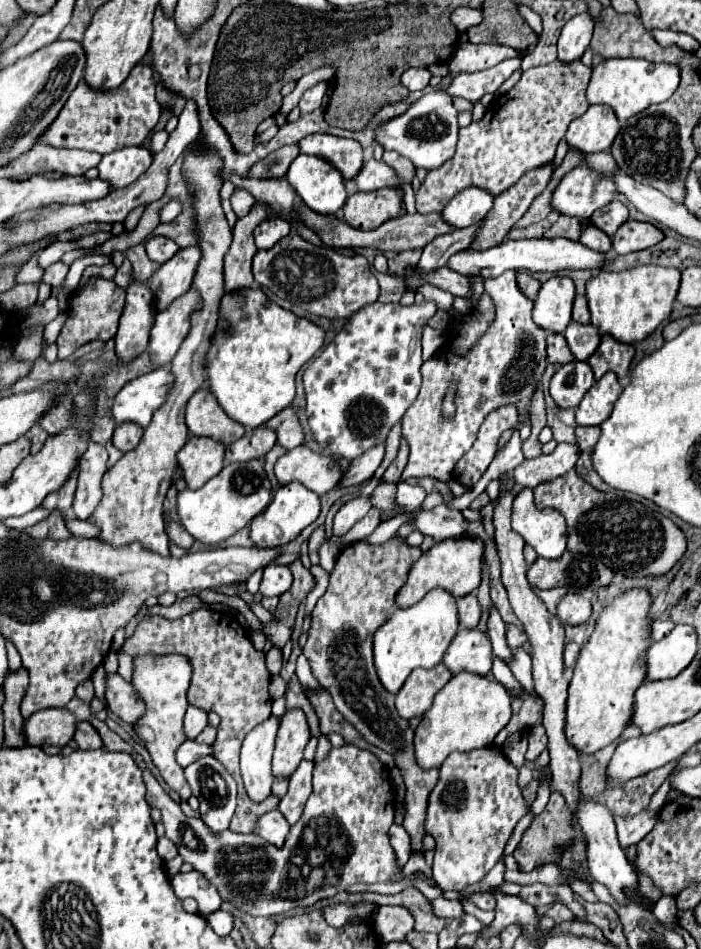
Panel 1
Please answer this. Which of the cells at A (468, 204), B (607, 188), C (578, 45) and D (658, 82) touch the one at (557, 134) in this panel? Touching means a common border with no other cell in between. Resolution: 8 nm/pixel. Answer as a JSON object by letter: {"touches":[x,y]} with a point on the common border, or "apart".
{"A":{"touches":[465,188]},"B":"apart","C":{"touches":[566,61]},"D":{"touches":[586,87]}}

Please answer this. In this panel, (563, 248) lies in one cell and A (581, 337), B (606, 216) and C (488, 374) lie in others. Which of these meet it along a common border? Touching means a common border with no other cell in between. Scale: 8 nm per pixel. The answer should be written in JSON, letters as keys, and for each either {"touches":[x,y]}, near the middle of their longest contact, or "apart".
{"A":"apart","B":"apart","C":{"touches":[502,273]}}

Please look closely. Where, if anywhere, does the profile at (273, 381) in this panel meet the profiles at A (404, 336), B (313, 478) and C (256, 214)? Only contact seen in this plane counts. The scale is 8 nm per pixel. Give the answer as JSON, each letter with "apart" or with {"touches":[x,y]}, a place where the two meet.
{"A":{"touches":[316,355]},"B":"apart","C":{"touches":[241,288]}}

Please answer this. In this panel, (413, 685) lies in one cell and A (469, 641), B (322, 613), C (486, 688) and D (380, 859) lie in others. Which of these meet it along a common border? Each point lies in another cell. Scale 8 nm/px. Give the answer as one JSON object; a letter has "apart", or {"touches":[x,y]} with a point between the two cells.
{"A":{"touches":[447,668]},"B":{"touches":[396,710]},"C":{"touches":[436,693]},"D":"apart"}

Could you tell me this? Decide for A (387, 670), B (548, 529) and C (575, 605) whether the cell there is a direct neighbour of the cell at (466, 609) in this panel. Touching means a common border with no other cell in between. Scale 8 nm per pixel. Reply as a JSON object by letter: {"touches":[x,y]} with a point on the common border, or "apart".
{"A":{"touches":[457,613]},"B":"apart","C":"apart"}

